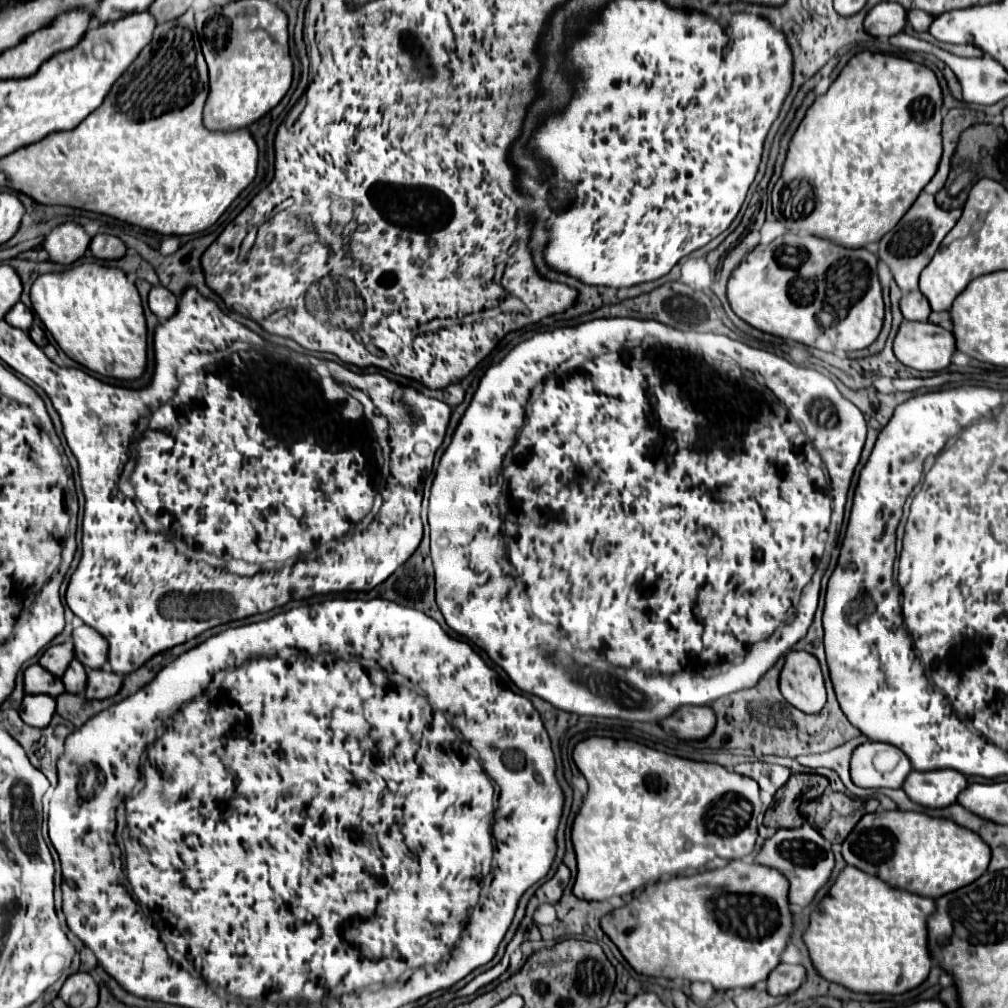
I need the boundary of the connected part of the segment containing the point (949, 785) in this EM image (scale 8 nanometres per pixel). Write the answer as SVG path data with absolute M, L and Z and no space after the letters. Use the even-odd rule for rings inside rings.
M911 770L909 778L903 782L903 792L917 804L927 808L945 808L957 800L957 794L967 786L967 778L957 770L931 770L931 772L919 772Z

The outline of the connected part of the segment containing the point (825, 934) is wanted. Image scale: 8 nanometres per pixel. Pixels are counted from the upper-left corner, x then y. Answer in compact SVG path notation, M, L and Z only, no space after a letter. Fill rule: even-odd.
M845 866L829 888L829 894L811 914L809 926L803 932L803 942L813 966L825 980L861 994L903 994L917 988L931 970L931 956L927 950L927 916L933 914L933 908L935 902L931 898L889 888L879 878L873 878L855 866Z

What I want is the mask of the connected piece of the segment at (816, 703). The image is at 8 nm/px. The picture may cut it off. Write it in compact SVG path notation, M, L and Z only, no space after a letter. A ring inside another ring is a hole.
M797 650L787 652L785 666L779 674L779 690L791 706L803 710L805 714L819 712L825 706L825 684L823 684L823 674L817 658L809 652L797 652Z

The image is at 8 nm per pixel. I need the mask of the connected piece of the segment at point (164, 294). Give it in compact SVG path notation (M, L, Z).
M163 286L151 288L151 292L149 292L149 308L161 322L165 322L165 318L171 318L177 312L177 296L171 294Z

